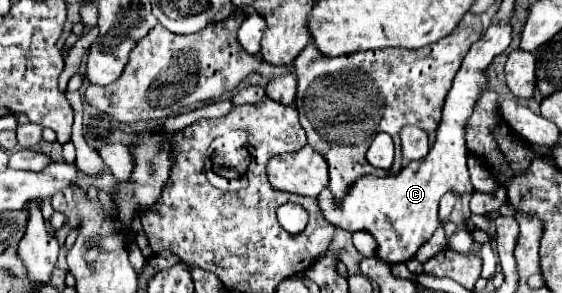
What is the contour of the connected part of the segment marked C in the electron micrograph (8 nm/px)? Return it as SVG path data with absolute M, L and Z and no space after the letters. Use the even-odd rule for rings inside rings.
M496 22L492 24L486 34L472 44L468 50L462 70L454 78L454 86L446 96L442 122L436 132L436 142L428 156L420 162L412 162L410 166L402 168L400 174L390 178L360 178L352 188L350 194L342 200L342 206L334 206L334 198L330 196L330 190L326 188L318 196L318 208L322 210L322 216L340 228L346 228L350 232L354 230L368 230L376 240L376 258L386 264L398 264L408 262L414 258L418 248L430 240L430 236L440 228L438 218L438 202L440 198L454 190L464 194L472 192L470 186L470 174L466 170L466 142L464 142L464 126L472 114L474 102L484 90L484 84L488 80L486 68L490 66L492 58L502 54L512 40L512 22Z

